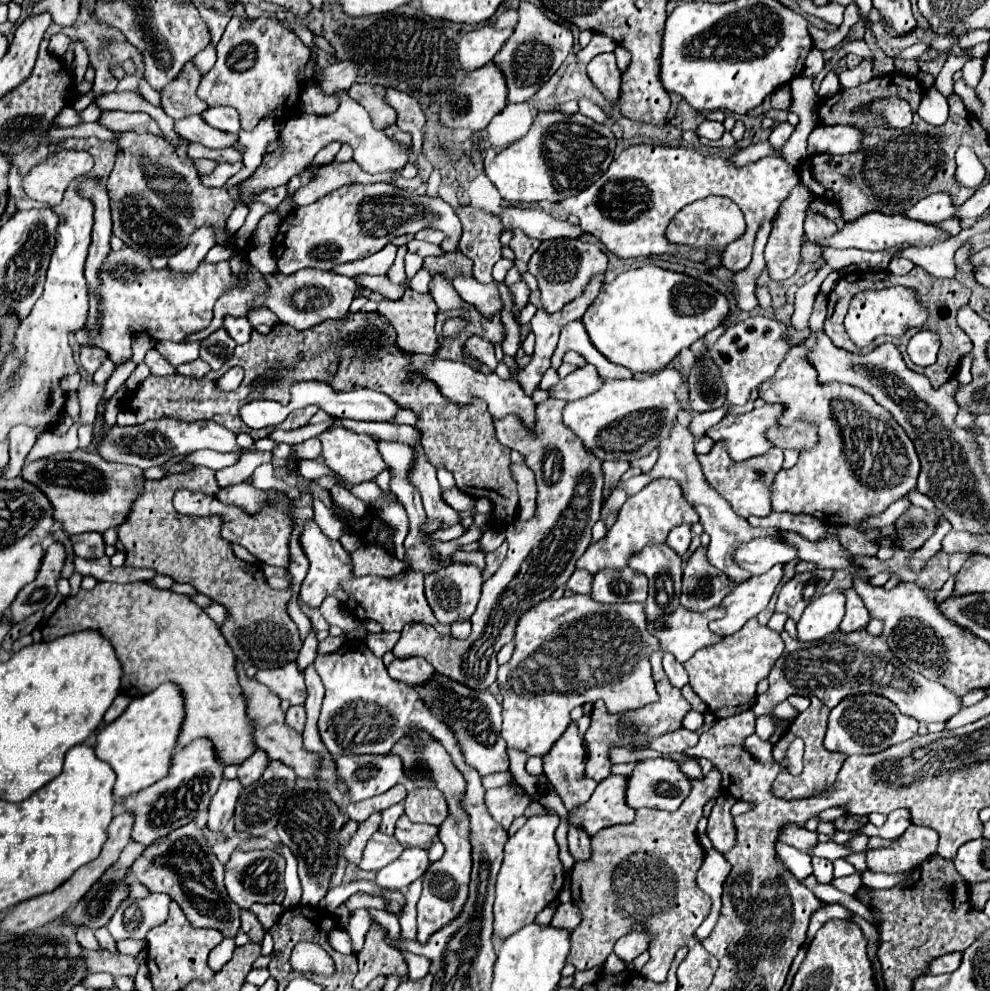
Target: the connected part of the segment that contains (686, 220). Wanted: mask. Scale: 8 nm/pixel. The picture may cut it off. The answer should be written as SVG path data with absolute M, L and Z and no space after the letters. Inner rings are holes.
M709 196L703 200L697 200L695 204L689 204L687 208L679 210L675 220L667 226L667 238L671 238L677 244L687 244L691 248L711 248L713 254L707 258L709 266L719 266L721 258L717 256L719 250L723 250L731 240L737 240L745 232L745 220L739 206L725 198L725 196Z

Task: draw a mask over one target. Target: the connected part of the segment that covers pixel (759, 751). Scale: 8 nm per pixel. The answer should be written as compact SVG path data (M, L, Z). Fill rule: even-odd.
M751 734L749 738L745 738L745 748L751 752L751 756L755 758L755 760L759 760L759 762L775 762L773 760L773 754L771 754L771 750L773 750L773 746L769 744L769 742L763 742L763 740L759 740L759 736L757 734Z

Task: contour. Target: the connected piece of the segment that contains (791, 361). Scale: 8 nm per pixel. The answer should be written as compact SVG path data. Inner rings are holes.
M817 294L813 314L809 320L811 336L803 344L791 348L791 352L787 354L787 360L783 360L783 364L779 366L779 372L771 380L765 380L759 386L759 396L765 402L779 402L779 404L783 402L783 406L787 408L781 418L783 426L801 418L801 420L813 424L817 430L817 436L819 436L819 440L815 442L813 448L799 452L799 460L793 468L783 470L783 472L779 472L779 476L775 476L773 496L771 496L773 512L811 514L829 526L851 526L855 530L861 530L861 524L867 518L879 516L881 512L885 512L889 508L889 504L893 504L901 496L909 494L917 486L919 458L917 458L911 438L895 422L895 418L873 400L873 396L861 392L859 388L847 386L847 384L837 384L837 382L821 384L817 380L817 370L807 360L807 354L817 344L817 334L823 332L825 314L827 314L827 296Z

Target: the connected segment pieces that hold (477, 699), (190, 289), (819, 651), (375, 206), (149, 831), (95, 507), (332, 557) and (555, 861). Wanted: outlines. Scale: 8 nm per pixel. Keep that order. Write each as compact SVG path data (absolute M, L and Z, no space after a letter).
M435 674L423 684L415 684L413 690L419 694L423 704L433 712L433 716L447 724L461 748L461 754L469 766L473 766L481 776L489 772L509 770L509 756L505 740L501 738L501 706L489 690L473 690L461 682L447 678L445 674Z
M131 248L111 252L103 266L103 324L95 346L103 348L109 360L121 364L131 360L131 340L141 330L147 330L157 342L187 342L191 334L211 324L213 304L227 284L231 284L229 262L201 262L191 276L171 276L167 268L153 270L141 252Z
M865 630L849 634L833 632L815 642L791 640L791 636L787 634L787 640L783 642L785 652L775 662L767 678L769 690L763 696L757 696L757 702L753 706L753 712L757 716L771 714L773 708L779 702L787 700L791 694L819 696L829 708L833 708L839 704L839 700L851 694L875 692L887 696L899 706L903 714L913 716L919 722L946 722L963 708L961 698L955 692L945 688L943 696L943 686L939 682L931 682L925 676L911 672L905 664L891 656L891 650L881 636L871 636Z
M385 182L341 186L309 206L295 208L281 222L275 238L277 268L281 274L293 274L301 268L329 270L335 264L367 258L393 238L415 234L425 226L439 228L445 234L441 242L445 252L459 250L463 226L453 206L441 198L429 198L417 190L399 190Z
M197 738L183 750L177 750L173 756L171 772L165 778L125 800L125 808L135 814L133 840L147 846L153 840L177 830L179 826L193 822L197 814L207 812L209 802L223 780L223 768L225 766L209 738Z
M75 450L71 454L55 454L31 462L23 468L23 478L39 484L39 488L47 492L55 510L55 520L63 522L63 528L69 534L105 532L121 526L145 486L145 470L105 462L91 450Z
M309 520L301 534L301 544L309 558L309 572L301 584L301 600L311 608L319 608L327 596L335 596L343 608L357 620L375 620L385 632L401 632L407 622L421 622L433 626L441 636L451 636L451 628L439 624L425 600L423 574L409 572L401 580L387 580L381 576L355 576L349 552L339 544L339 540L329 540L319 526Z
M549 812L545 816L533 816L513 838L505 844L505 858L497 876L497 898L495 898L495 950L503 940L515 934L519 928L531 924L535 916L561 892L565 884L565 870L559 860L559 846L553 838L559 816Z

